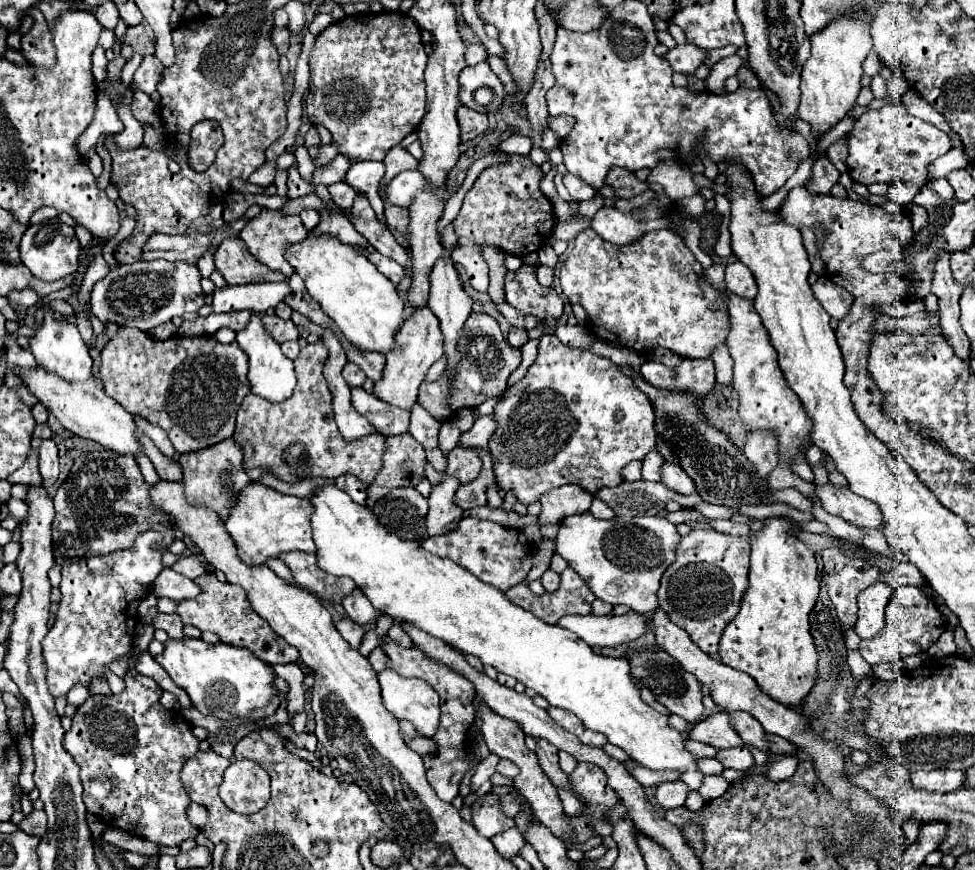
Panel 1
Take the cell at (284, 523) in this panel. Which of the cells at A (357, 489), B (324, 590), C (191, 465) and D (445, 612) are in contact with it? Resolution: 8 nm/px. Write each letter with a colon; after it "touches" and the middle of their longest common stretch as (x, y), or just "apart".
A: apart
B: touches (297, 550)
C: touches (237, 500)
D: touches (311, 526)

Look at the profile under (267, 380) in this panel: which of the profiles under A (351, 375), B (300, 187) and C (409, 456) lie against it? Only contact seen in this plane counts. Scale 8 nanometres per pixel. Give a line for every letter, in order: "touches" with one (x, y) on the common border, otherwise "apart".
A: apart
B: apart
C: apart

